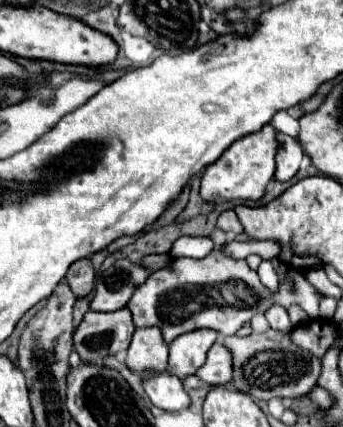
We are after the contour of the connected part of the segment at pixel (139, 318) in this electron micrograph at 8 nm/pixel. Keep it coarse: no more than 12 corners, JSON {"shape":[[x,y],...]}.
{"shape":[[173,259],[135,289],[135,327],[223,337],[271,305],[319,319],[289,269],[269,291],[247,261]]}

